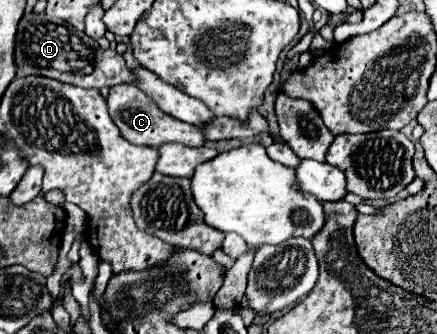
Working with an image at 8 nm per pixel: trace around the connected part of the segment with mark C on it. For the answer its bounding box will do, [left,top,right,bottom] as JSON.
[108,85,206,147]

